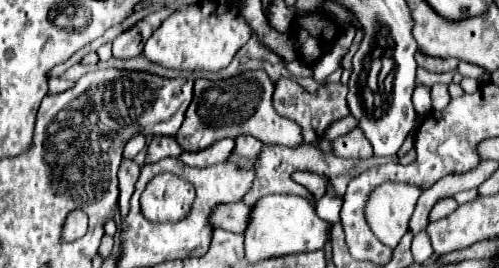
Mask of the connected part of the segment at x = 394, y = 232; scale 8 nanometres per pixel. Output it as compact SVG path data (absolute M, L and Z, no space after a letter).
M385 182L373 190L365 206L365 218L369 222L369 228L383 244L389 248L395 248L399 244L401 236L409 230L409 220L421 194L423 188L415 184L395 182Z

